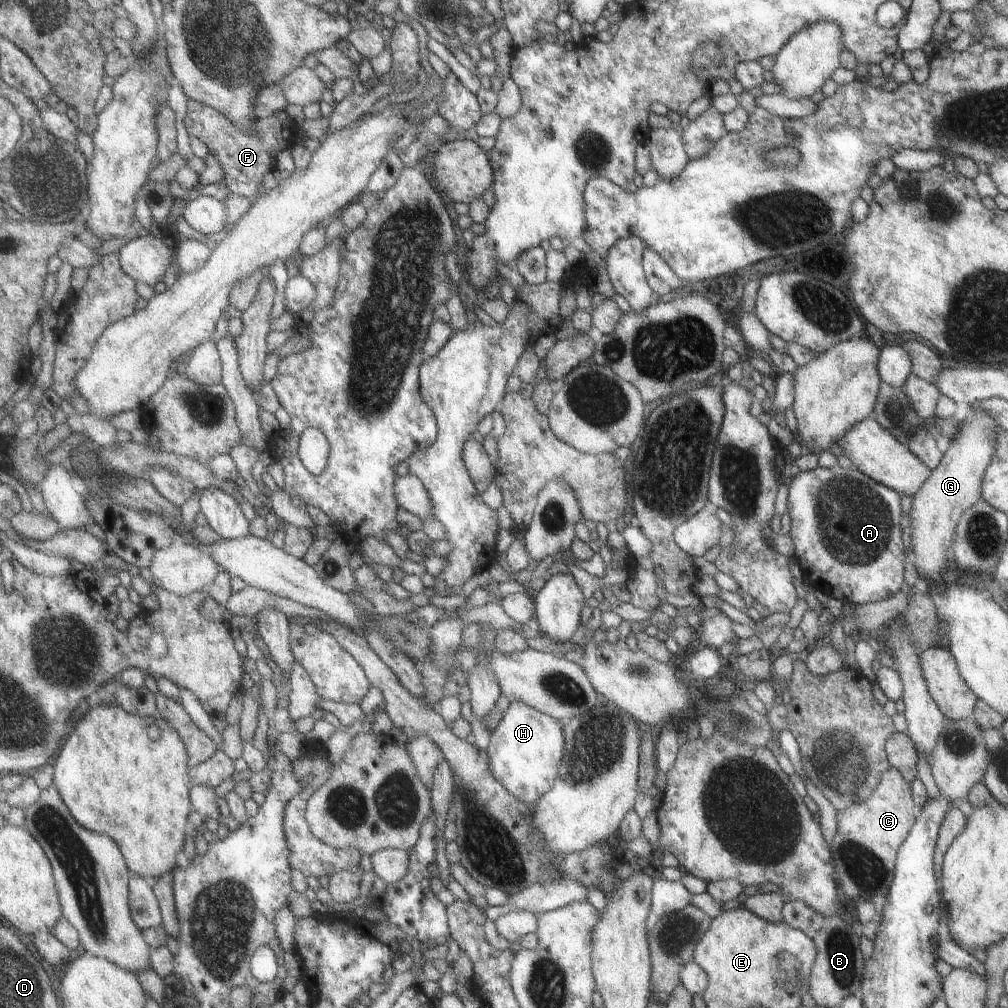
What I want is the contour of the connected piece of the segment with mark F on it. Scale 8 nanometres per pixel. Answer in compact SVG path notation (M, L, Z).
M188 98L187 112L184 122L188 133L205 142L210 152L221 162L225 168L228 190L249 197L252 202L257 200L258 188L262 186L266 174L277 170L278 154L286 149L292 150L300 138L300 125L286 111L257 120L252 135L242 132L226 113L199 100Z

